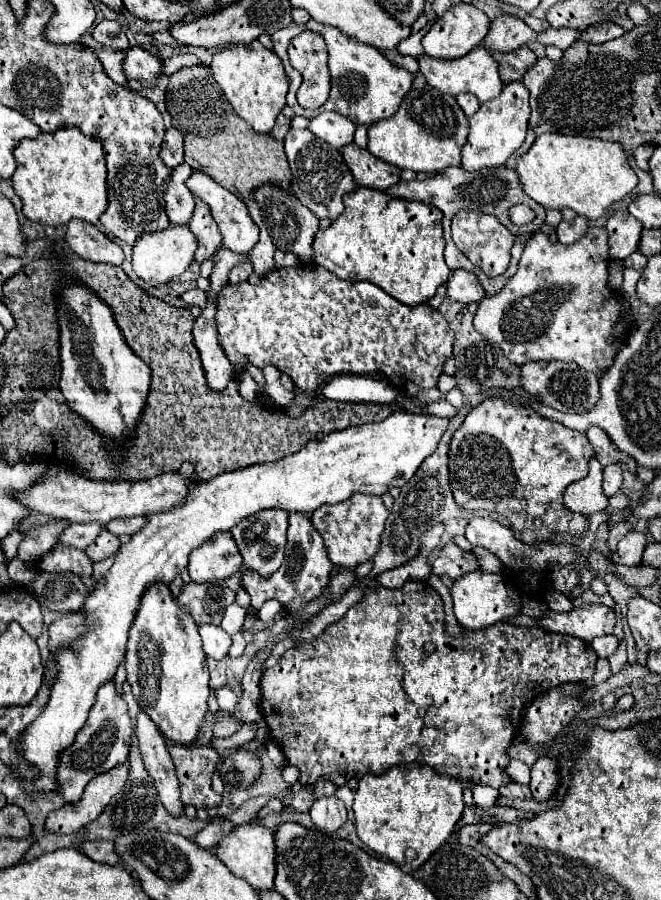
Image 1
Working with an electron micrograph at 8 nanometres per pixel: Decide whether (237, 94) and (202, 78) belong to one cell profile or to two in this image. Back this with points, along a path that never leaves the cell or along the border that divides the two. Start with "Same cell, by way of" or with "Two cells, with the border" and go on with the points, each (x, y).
Two cells, with the border (209, 65), (214, 80), (220, 85), (224, 98), (233, 106), (235, 113), (240, 118), (243, 118), (256, 132), (260, 134), (271, 133)

